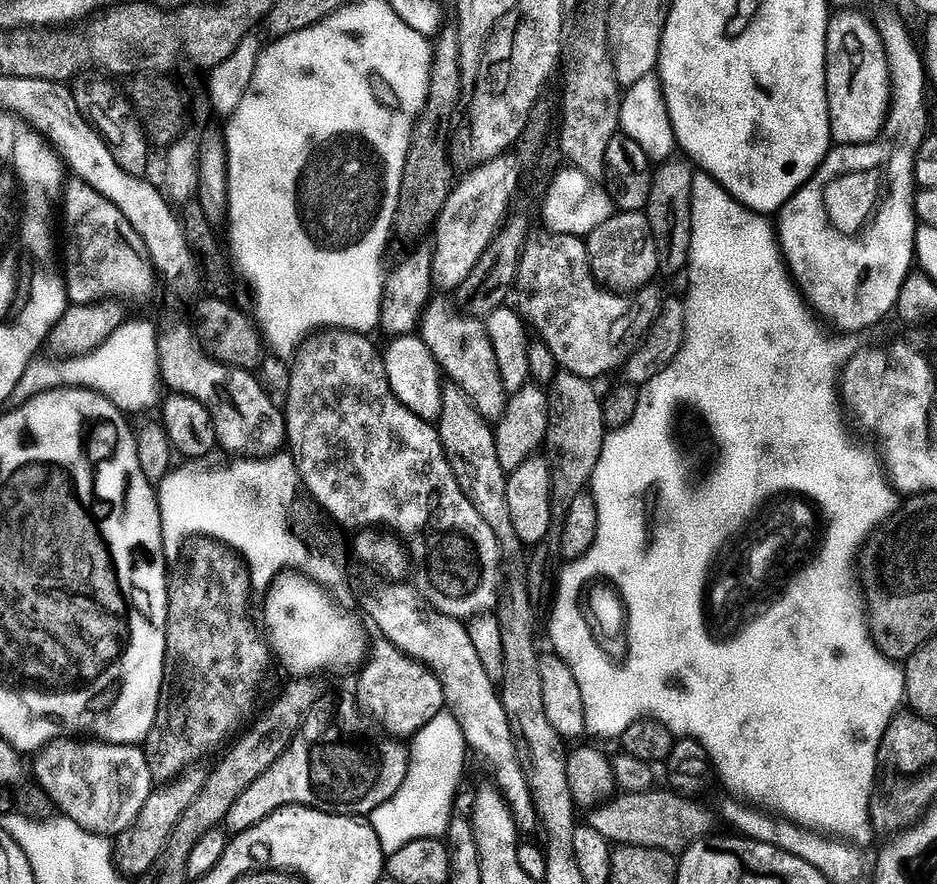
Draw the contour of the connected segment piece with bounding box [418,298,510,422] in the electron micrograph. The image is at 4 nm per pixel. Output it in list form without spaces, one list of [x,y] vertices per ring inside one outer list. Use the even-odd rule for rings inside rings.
[[[433,298],[428,301],[420,319],[418,335],[431,350],[441,373],[467,394],[478,414],[487,422],[499,422],[507,408],[510,393],[506,386],[502,386],[498,358],[494,358],[494,346],[490,346],[485,321],[454,314],[446,301]]]

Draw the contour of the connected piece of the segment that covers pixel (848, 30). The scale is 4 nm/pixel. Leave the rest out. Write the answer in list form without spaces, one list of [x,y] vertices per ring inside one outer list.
[[[840,12],[828,21],[828,33],[824,39],[826,58],[824,77],[828,87],[828,121],[832,123],[832,139],[837,145],[870,144],[881,135],[887,122],[892,102],[892,78],[887,66],[887,54],[879,30],[871,19],[860,12]]]

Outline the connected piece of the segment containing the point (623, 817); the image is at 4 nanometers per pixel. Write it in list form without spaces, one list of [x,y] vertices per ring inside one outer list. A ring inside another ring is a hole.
[[[653,790],[646,794],[617,795],[591,813],[590,823],[613,846],[650,847],[682,854],[691,844],[705,839],[712,828],[708,812],[700,804],[682,800],[672,792]]]

